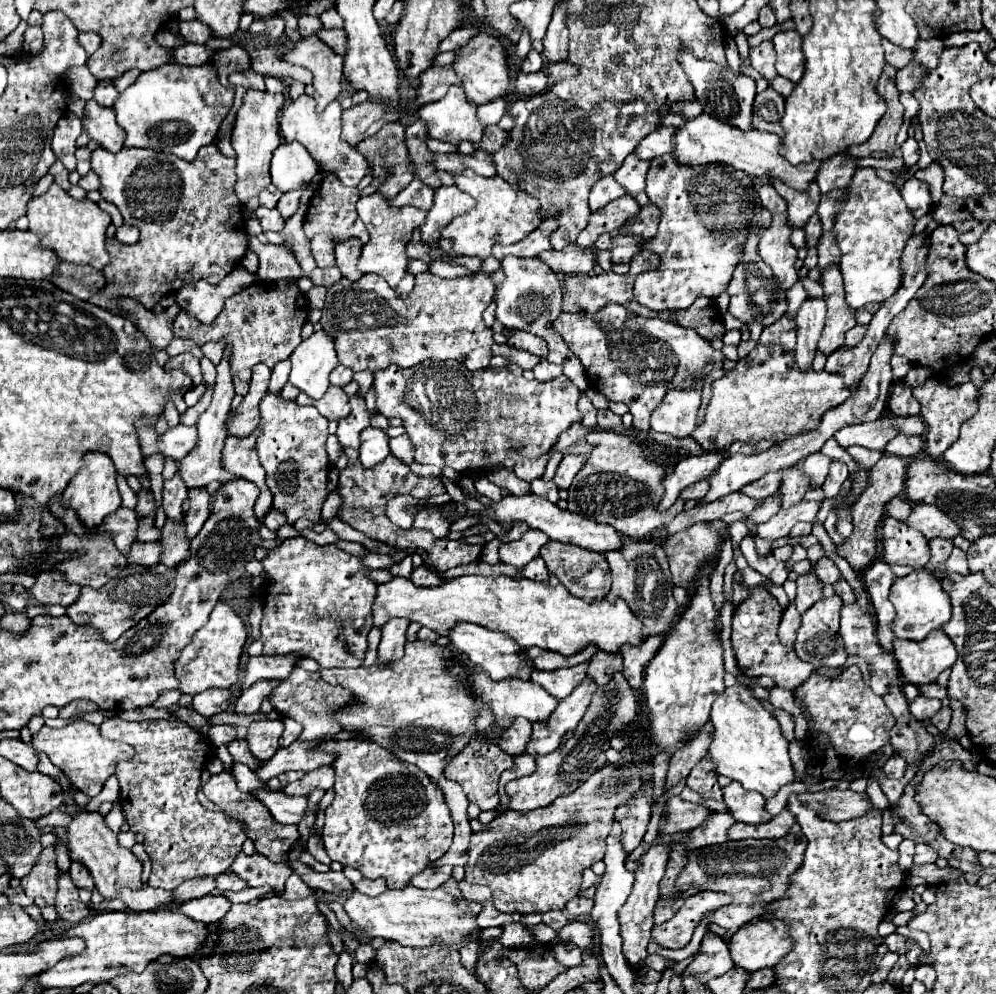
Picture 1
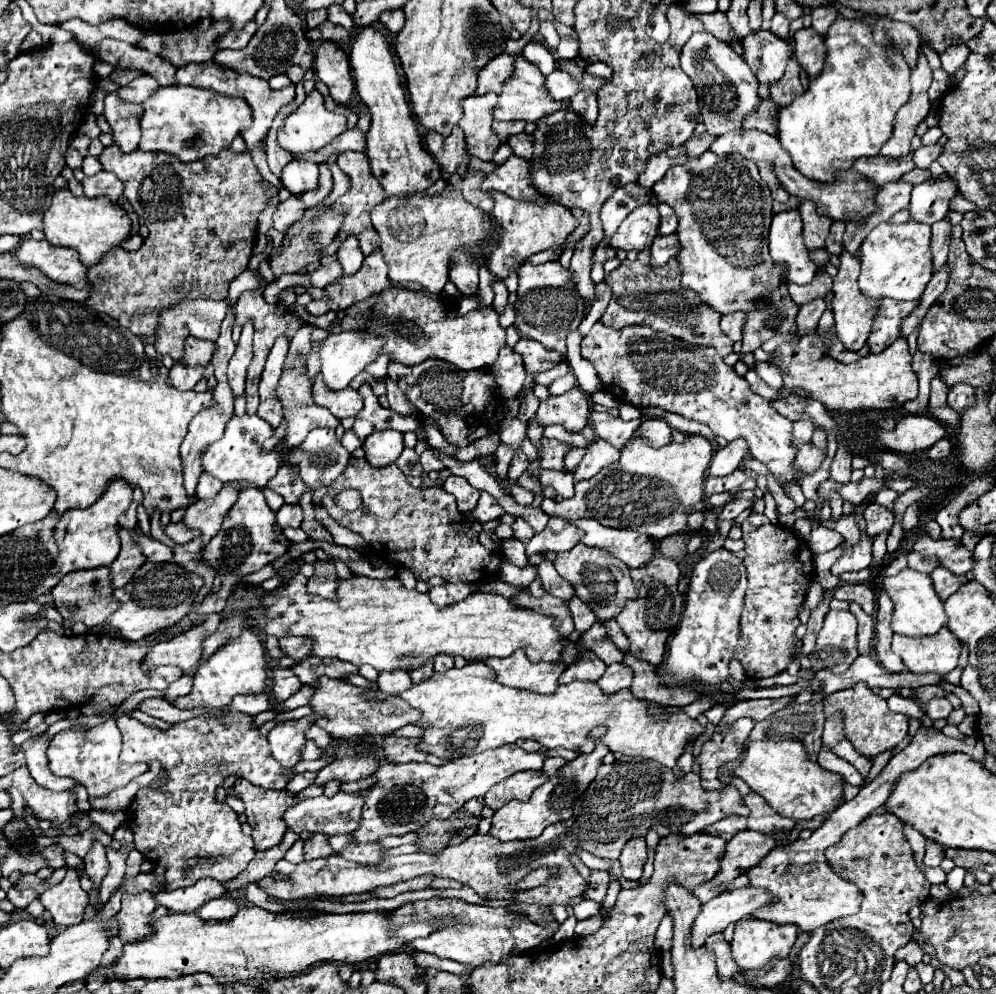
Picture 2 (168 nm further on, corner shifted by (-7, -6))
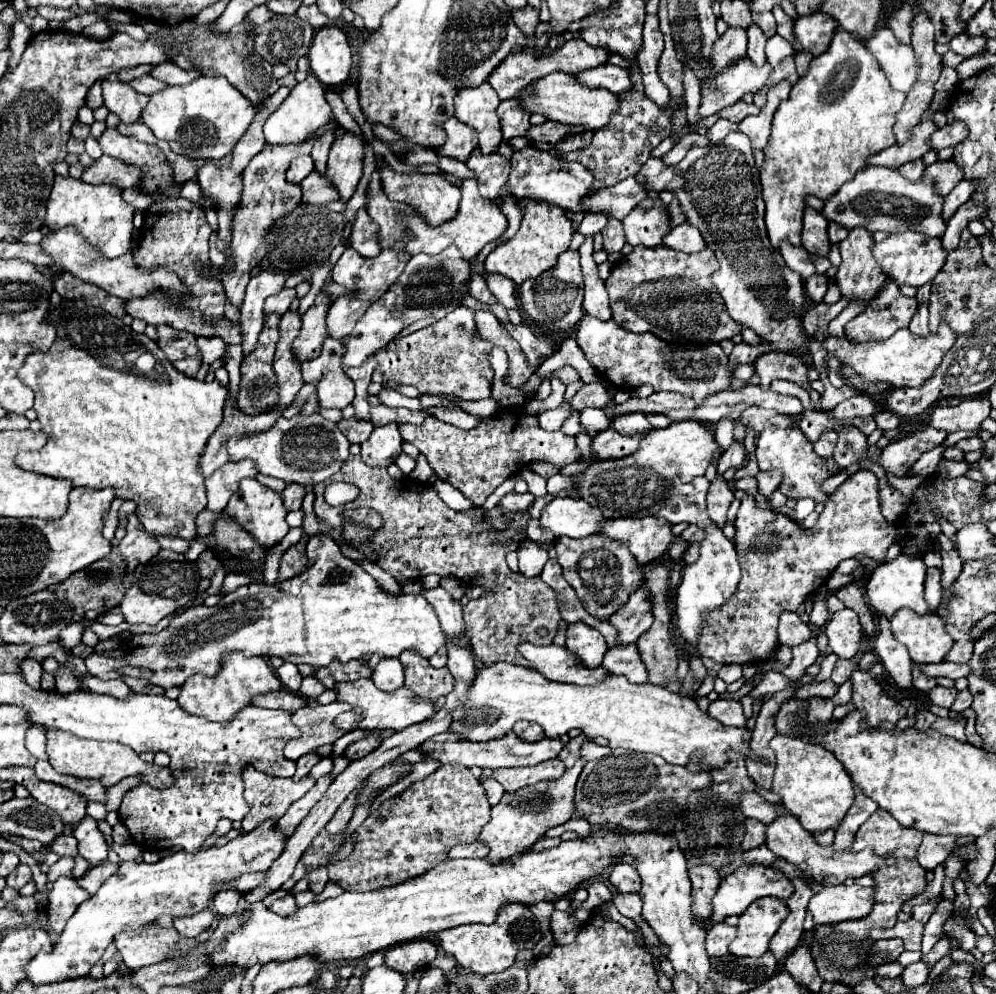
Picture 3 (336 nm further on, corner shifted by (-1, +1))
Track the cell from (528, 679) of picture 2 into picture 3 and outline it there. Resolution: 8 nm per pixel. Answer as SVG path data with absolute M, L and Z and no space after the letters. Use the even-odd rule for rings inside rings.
M520 643L518 647L520 647L520 655L532 663L532 669L550 681L586 685L586 683L598 683L606 675L602 667L598 669L580 667L576 657L568 653L566 647L558 647L554 643L546 647Z

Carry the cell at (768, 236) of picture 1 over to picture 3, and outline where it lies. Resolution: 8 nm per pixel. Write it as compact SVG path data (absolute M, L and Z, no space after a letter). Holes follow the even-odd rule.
M836 29L832 43L826 53L810 61L810 69L800 81L792 87L790 97L780 103L772 121L770 143L764 149L764 167L762 177L762 195L766 201L766 229L768 239L776 251L780 243L788 241L794 247L800 247L802 231L802 213L804 213L804 195L822 193L822 199L828 199L838 187L854 177L860 167L866 167L866 157L882 151L884 147L894 145L892 125L896 123L896 113L902 109L906 93L894 91L880 69L876 57L866 49L862 39L856 39L848 31Z

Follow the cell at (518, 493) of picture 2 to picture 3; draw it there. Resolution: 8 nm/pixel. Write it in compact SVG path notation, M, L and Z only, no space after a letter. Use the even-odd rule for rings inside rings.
M508 493L508 495L504 495L502 499L500 499L500 503L498 503L498 507L502 507L502 509L506 509L506 511L524 511L524 509L528 509L528 505L534 501L534 497L530 495L530 493L524 493L524 495L518 495L518 493Z

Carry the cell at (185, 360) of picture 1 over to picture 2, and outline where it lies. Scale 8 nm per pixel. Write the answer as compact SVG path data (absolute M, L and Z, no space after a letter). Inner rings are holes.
M174 364L174 368L170 370L170 378L172 378L172 384L178 388L178 390L190 390L196 386L198 380L202 380L202 368L186 368L182 364Z

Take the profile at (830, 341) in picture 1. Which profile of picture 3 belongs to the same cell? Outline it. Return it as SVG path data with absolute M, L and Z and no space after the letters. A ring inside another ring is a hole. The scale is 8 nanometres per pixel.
M852 229L848 237L838 243L842 263L836 273L836 287L850 303L870 301L886 281L886 275L872 259L872 243L866 229Z

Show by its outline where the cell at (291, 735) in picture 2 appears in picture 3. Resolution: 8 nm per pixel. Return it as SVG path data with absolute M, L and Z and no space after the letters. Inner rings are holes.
M330 703L330 705L316 705L316 707L306 707L300 709L292 715L296 727L302 731L300 737L290 739L284 747L284 757L298 761L302 755L310 753L312 749L324 745L324 743L334 743L338 737L342 737L346 731L334 727L334 719L342 711L350 711L352 707L346 703Z

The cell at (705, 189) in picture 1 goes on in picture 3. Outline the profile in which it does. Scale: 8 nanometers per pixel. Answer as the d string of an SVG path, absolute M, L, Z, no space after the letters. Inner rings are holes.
M740 131L728 133L716 145L692 147L688 155L682 159L682 163L676 167L668 167L662 163L662 159L652 157L636 173L636 181L644 183L646 191L658 191L658 193L672 191L680 201L682 213L686 215L686 223L700 229L706 241L706 247L714 251L714 257L720 265L720 269L716 269L710 279L718 289L720 297L724 299L724 305L730 317L736 323L750 327L756 335L770 341L772 347L778 351L794 351L804 345L806 335L800 329L800 317L806 305L806 295L802 285L804 281L800 281L800 275L796 275L796 271L784 265L784 259L780 253L772 251L772 245L766 235L766 225L764 225L764 199L762 199L760 175L754 165L750 139L744 133Z

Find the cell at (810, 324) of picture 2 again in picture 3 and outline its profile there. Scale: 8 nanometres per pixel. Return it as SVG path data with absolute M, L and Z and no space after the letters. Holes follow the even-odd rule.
M812 275L812 279L806 279L804 281L804 291L806 291L806 297L812 301L812 303L820 303L824 293L826 293L826 283L828 283L828 277L826 275Z

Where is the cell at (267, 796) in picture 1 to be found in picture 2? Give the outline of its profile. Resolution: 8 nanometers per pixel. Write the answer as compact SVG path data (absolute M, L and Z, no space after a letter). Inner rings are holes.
M338 792L336 796L318 796L298 802L286 812L286 824L294 832L310 830L334 834L350 834L358 830L362 818L362 792L346 794Z

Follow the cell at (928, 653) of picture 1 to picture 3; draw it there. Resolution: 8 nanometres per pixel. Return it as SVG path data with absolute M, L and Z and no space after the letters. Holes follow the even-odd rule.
M898 611L890 619L894 639L902 643L914 663L940 663L952 649L952 637L944 621L936 613L916 615L914 611Z

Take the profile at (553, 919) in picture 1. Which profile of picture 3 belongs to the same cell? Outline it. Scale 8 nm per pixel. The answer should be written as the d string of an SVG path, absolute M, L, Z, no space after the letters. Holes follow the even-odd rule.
M520 903L502 905L498 917L492 925L460 925L446 931L436 933L434 943L448 955L454 955L458 965L470 967L480 975L500 973L512 967L518 951L526 949L526 945L534 945L540 941L540 925L536 917Z

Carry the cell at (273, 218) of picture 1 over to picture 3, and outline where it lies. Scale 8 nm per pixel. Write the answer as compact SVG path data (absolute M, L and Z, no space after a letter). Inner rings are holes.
M316 171L310 173L302 183L302 203L314 205L324 201L336 201L336 189L324 179L324 175L318 175Z

